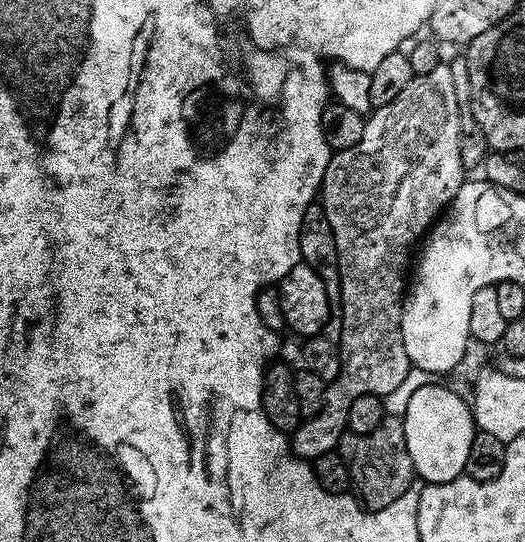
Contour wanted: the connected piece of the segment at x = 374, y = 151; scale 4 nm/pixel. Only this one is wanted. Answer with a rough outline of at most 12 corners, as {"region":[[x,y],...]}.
{"region":[[450,65],[334,152],[320,203],[342,369],[292,433],[337,449],[364,394],[412,372],[410,247],[467,179]]}

